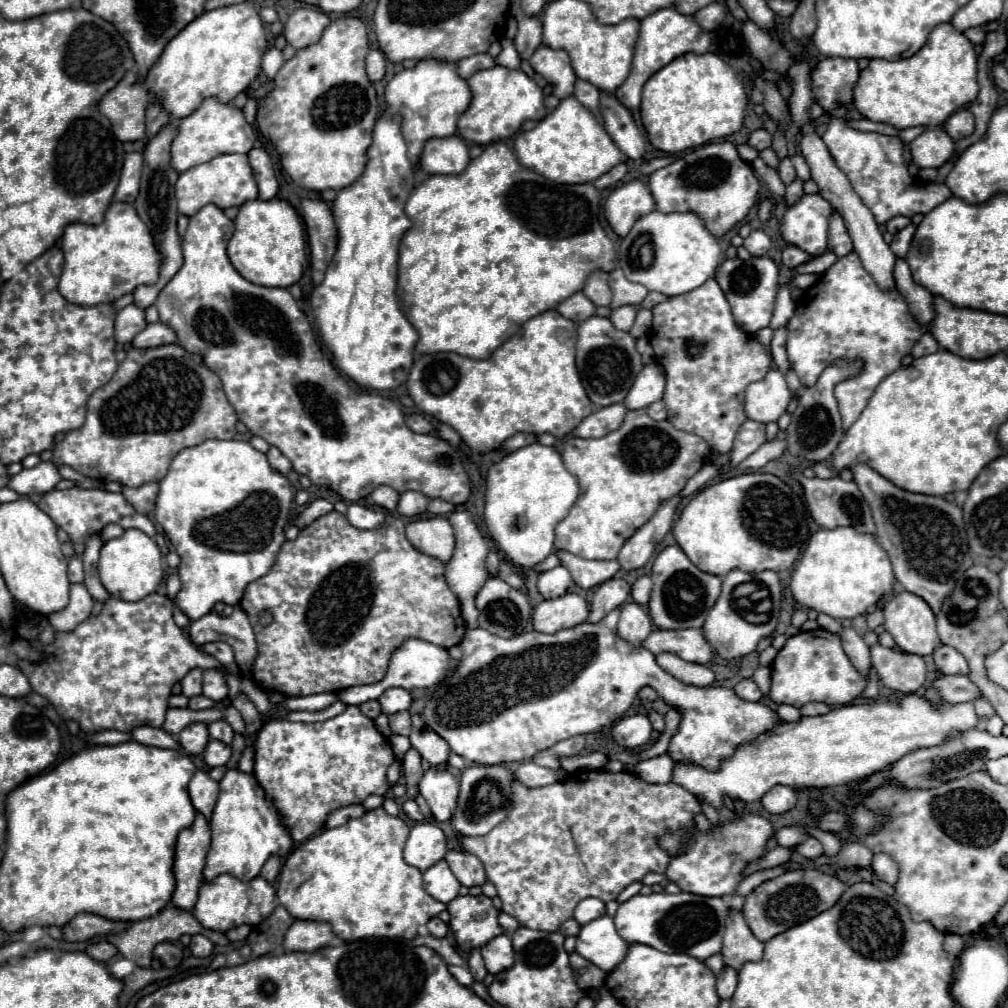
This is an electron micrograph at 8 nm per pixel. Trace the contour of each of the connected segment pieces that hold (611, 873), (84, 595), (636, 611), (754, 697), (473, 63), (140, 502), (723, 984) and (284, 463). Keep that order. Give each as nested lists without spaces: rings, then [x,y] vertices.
[[[583,770],[583,772],[575,772],[575,774],[567,776],[565,782],[555,782],[555,784],[541,786],[541,788],[527,788],[527,786],[521,786],[519,782],[513,782],[513,798],[511,800],[513,800],[513,808],[509,810],[507,818],[499,826],[495,826],[489,834],[485,834],[481,838],[463,838],[461,846],[483,862],[485,872],[487,872],[487,880],[495,884],[497,894],[499,894],[499,898],[503,902],[503,912],[513,916],[521,926],[531,928],[531,930],[543,930],[543,932],[555,932],[561,926],[561,922],[571,918],[573,908],[583,898],[593,896],[593,898],[599,898],[603,902],[617,900],[617,896],[603,896],[603,894],[619,894],[631,882],[643,880],[643,876],[647,872],[665,874],[665,870],[667,870],[667,866],[671,862],[671,854],[665,852],[659,846],[659,838],[669,834],[669,832],[693,832],[695,830],[695,816],[703,812],[697,798],[693,794],[689,794],[685,788],[681,788],[681,786],[677,786],[673,782],[669,782],[669,784],[647,784],[647,782],[643,782],[641,778],[637,778],[631,772],[613,774],[613,772],[599,772],[599,770]]]
[[[73,584],[69,606],[63,608],[61,612],[51,614],[49,622],[55,632],[73,632],[81,622],[85,622],[91,616],[91,608],[93,608],[93,598],[85,590],[85,586]]]
[[[629,602],[623,606],[619,626],[617,626],[619,638],[633,644],[635,648],[641,648],[641,644],[651,634],[651,628],[653,624],[651,624],[649,614],[637,602]]]
[[[751,678],[741,680],[741,682],[735,686],[735,694],[737,694],[739,698],[743,698],[743,700],[749,700],[749,702],[759,702],[759,700],[763,698],[761,690],[757,688],[757,684],[755,684]]]
[[[475,54],[475,56],[463,58],[461,62],[457,62],[457,74],[461,78],[469,78],[477,70],[481,70],[481,66],[483,66],[483,70],[489,66],[495,66],[495,60],[491,60],[489,54]]]
[[[149,482],[143,484],[139,488],[123,488],[121,494],[125,496],[125,500],[139,512],[139,514],[151,514],[153,506],[155,506],[155,498],[157,498],[157,484]]]
[[[729,966],[723,968],[723,972],[717,976],[717,994],[721,1000],[729,1000],[737,988],[737,972]]]
[[[271,448],[271,450],[267,452],[267,460],[269,460],[269,464],[271,464],[277,472],[281,472],[281,474],[289,474],[289,470],[291,470],[291,462],[289,462],[277,448]]]

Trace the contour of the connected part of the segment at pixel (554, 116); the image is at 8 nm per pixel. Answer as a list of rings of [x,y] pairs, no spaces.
[[[575,96],[561,100],[561,104],[533,130],[521,132],[515,138],[515,154],[525,168],[561,184],[595,182],[613,166],[627,160],[627,156],[615,146],[597,118],[587,108],[583,108]]]

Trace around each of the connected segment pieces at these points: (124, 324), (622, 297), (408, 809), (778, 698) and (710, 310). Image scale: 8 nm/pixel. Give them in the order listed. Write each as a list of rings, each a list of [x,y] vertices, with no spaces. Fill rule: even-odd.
[[[135,304],[125,306],[121,312],[117,312],[115,318],[115,340],[117,344],[129,344],[135,334],[139,334],[145,328],[145,312],[137,308]]]
[[[615,268],[615,270],[609,272],[609,286],[611,286],[611,292],[613,292],[613,300],[609,304],[611,310],[625,306],[625,304],[639,306],[647,296],[647,288],[641,286],[641,284],[629,282],[621,268]]]
[[[407,800],[407,802],[403,804],[403,812],[405,812],[405,816],[407,816],[409,820],[413,820],[413,822],[423,822],[423,814],[419,812],[419,806],[415,804],[415,800]]]
[[[823,628],[807,630],[791,636],[787,644],[779,650],[773,664],[773,682],[769,698],[777,704],[791,704],[795,708],[805,706],[807,702],[825,702],[829,706],[843,706],[853,702],[865,688],[865,678],[857,674],[851,666],[841,638]]]
[[[713,278],[689,294],[657,304],[649,342],[667,376],[663,394],[669,410],[667,420],[679,430],[705,438],[715,452],[729,454],[739,426],[747,420],[743,412],[745,388],[771,368],[769,350],[733,322],[729,302]]]

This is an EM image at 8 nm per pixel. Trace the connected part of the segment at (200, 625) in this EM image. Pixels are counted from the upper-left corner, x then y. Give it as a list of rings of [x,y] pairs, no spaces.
[[[235,606],[235,612],[231,616],[221,616],[211,612],[191,622],[189,636],[197,646],[217,640],[227,642],[235,652],[237,666],[243,670],[245,676],[251,676],[251,664],[257,656],[257,642],[253,628],[239,606]]]

